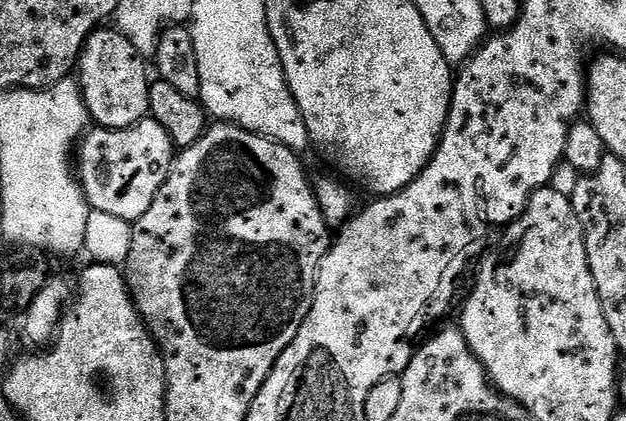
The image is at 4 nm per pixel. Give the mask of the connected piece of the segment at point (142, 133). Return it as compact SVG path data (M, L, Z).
M145 117L133 127L121 131L89 130L78 143L78 178L80 188L88 198L89 208L93 211L110 213L130 224L135 223L138 217L142 217L142 213L146 213L146 209L150 209L150 204L154 202L158 189L162 189L172 168L172 160L177 154L177 148L172 146L170 133L162 129L162 125L158 125L158 121L154 121L151 117Z

